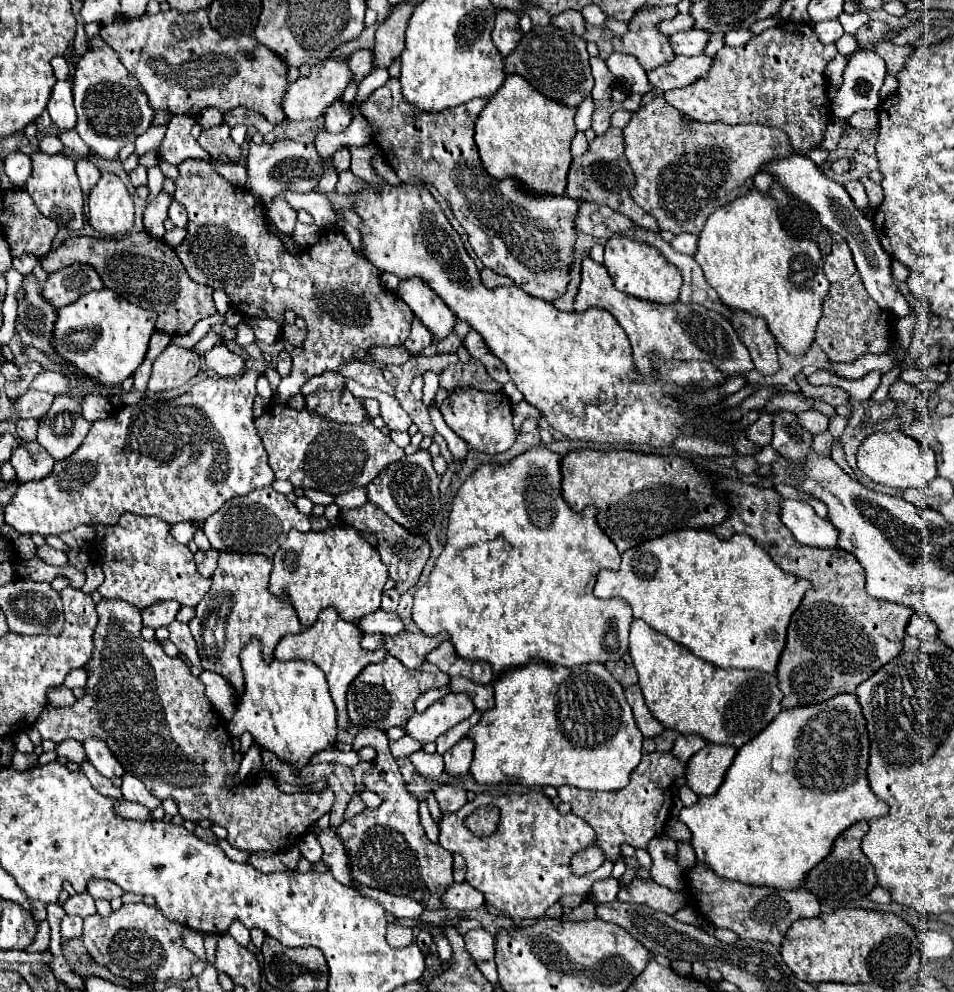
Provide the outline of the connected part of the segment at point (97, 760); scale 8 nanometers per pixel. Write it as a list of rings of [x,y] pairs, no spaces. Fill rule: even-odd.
[[[86,738],[82,742],[84,746],[84,752],[86,752],[86,758],[90,760],[90,764],[106,778],[112,778],[112,776],[122,776],[124,774],[124,768],[122,764],[116,760],[114,752],[108,748],[108,744],[100,738]]]

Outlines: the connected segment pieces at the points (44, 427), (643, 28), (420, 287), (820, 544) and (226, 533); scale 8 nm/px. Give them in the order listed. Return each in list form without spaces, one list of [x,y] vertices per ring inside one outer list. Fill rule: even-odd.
[[[56,396],[50,410],[38,420],[38,442],[54,460],[64,460],[82,446],[90,426],[76,398]]]
[[[676,6],[640,8],[628,22],[628,32],[624,36],[614,36],[614,50],[636,56],[646,72],[670,64],[676,58],[676,54],[670,44],[670,34],[664,34],[658,28],[658,24],[662,20],[672,20],[674,16],[678,16]]]
[[[408,278],[398,284],[398,296],[432,332],[434,340],[446,338],[454,328],[454,314],[444,300],[426,286],[422,278]]]
[[[786,500],[782,506],[782,522],[794,534],[794,538],[806,546],[822,550],[838,548],[840,530],[832,526],[828,518],[820,518],[806,502]]]
[[[262,488],[244,498],[232,498],[226,502],[216,514],[212,514],[204,522],[204,534],[208,536],[212,548],[222,552],[258,552],[266,556],[274,556],[286,534],[296,528],[300,532],[310,530],[308,516],[300,514],[292,502],[288,502],[282,494],[272,488]]]

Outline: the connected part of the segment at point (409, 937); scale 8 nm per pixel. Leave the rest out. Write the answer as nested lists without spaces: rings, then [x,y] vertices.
[[[392,924],[392,930],[386,932],[386,940],[388,940],[390,948],[406,948],[414,942],[414,934],[412,934],[412,928]]]

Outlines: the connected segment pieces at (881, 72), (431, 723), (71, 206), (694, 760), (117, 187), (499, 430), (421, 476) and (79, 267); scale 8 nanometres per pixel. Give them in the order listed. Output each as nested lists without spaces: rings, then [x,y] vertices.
[[[856,52],[844,68],[844,82],[834,98],[834,114],[848,120],[858,110],[874,110],[880,104],[880,88],[886,78],[886,64],[870,52]]]
[[[448,692],[444,698],[430,704],[422,714],[414,714],[406,724],[406,734],[420,744],[434,742],[440,734],[466,720],[474,710],[474,702],[468,694]]]
[[[40,150],[34,152],[30,158],[32,158],[32,174],[26,182],[26,192],[32,196],[40,214],[54,220],[60,228],[68,228],[72,232],[82,230],[82,226],[84,226],[84,210],[82,210],[84,194],[78,184],[76,162],[62,152],[50,156]]]
[[[706,744],[698,754],[688,760],[686,782],[698,796],[714,794],[736,756],[734,746],[720,746],[720,744]]]
[[[104,172],[88,194],[88,220],[102,234],[126,234],[134,222],[134,200],[124,182]]]
[[[456,386],[448,390],[448,398],[442,402],[442,414],[446,424],[472,450],[478,450],[478,452],[486,452],[486,454],[506,452],[518,436],[512,426],[512,404],[506,394],[482,392],[472,386]]]
[[[416,452],[404,456],[400,462],[388,466],[376,482],[368,484],[368,500],[380,506],[394,522],[412,530],[414,534],[428,536],[434,518],[440,510],[440,494],[438,494],[440,476],[432,468],[432,458],[428,452]]]
[[[76,262],[50,274],[42,294],[50,304],[60,308],[76,302],[76,298],[84,296],[88,290],[100,290],[100,288],[104,288],[104,284],[96,274],[96,270],[88,264]]]

